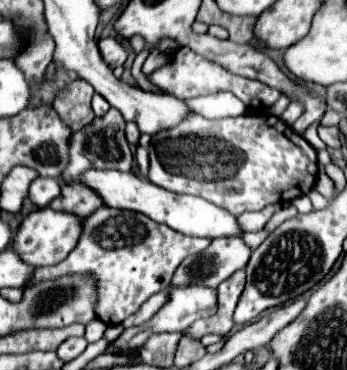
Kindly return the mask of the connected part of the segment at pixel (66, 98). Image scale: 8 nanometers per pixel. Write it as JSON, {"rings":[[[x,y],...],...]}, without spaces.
{"rings":[[[77,78],[67,82],[67,86],[55,94],[53,108],[57,108],[61,120],[65,120],[65,124],[71,126],[73,132],[77,132],[95,118],[91,110],[91,98],[93,86]]]}

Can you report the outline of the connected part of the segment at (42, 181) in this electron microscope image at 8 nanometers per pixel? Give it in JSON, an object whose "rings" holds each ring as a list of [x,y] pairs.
{"rings":[[[39,176],[29,186],[29,200],[39,208],[49,206],[49,202],[57,196],[59,196],[59,182],[55,178],[41,178]]]}

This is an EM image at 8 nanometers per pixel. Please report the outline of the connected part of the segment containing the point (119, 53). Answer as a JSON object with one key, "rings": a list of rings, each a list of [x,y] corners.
{"rings":[[[113,36],[101,38],[101,40],[99,40],[99,50],[101,50],[103,60],[105,60],[111,68],[123,66],[125,60],[127,60],[127,50],[125,50],[125,46],[123,46],[117,38],[113,38]]]}

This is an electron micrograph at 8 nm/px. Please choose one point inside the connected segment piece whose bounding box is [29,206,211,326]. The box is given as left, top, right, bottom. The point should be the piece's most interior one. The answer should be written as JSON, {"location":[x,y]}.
{"location":[133,257]}

